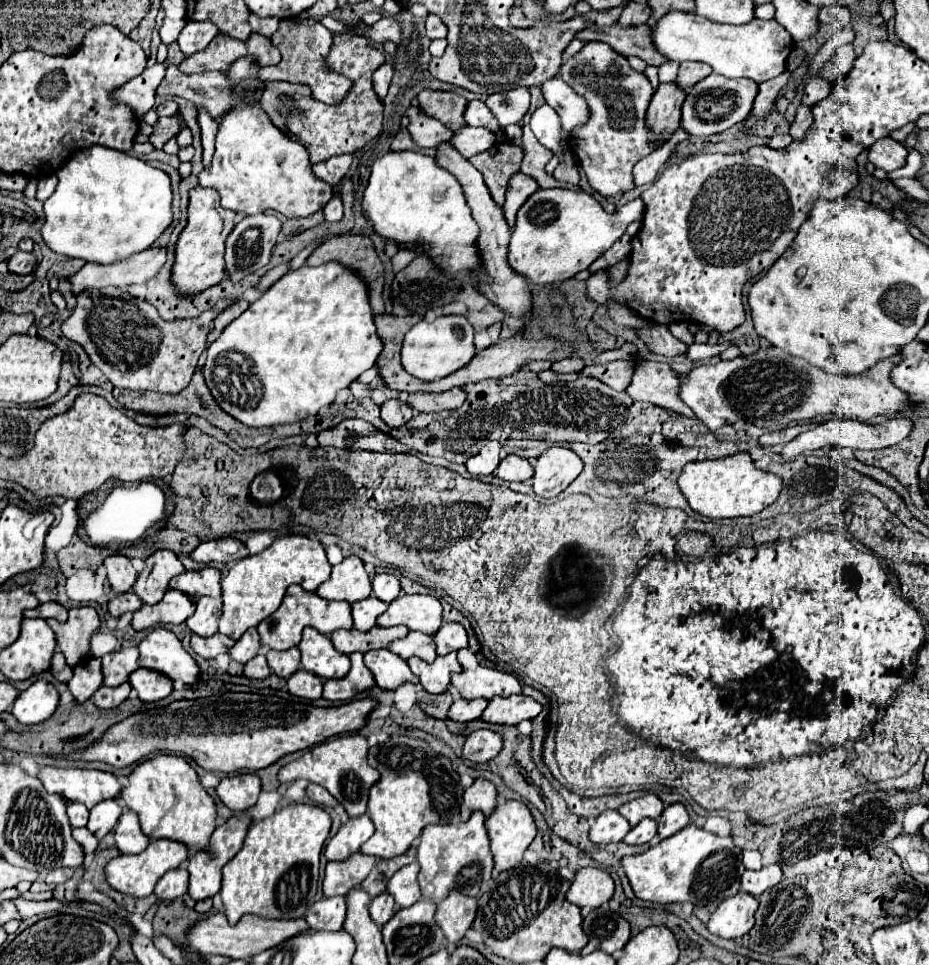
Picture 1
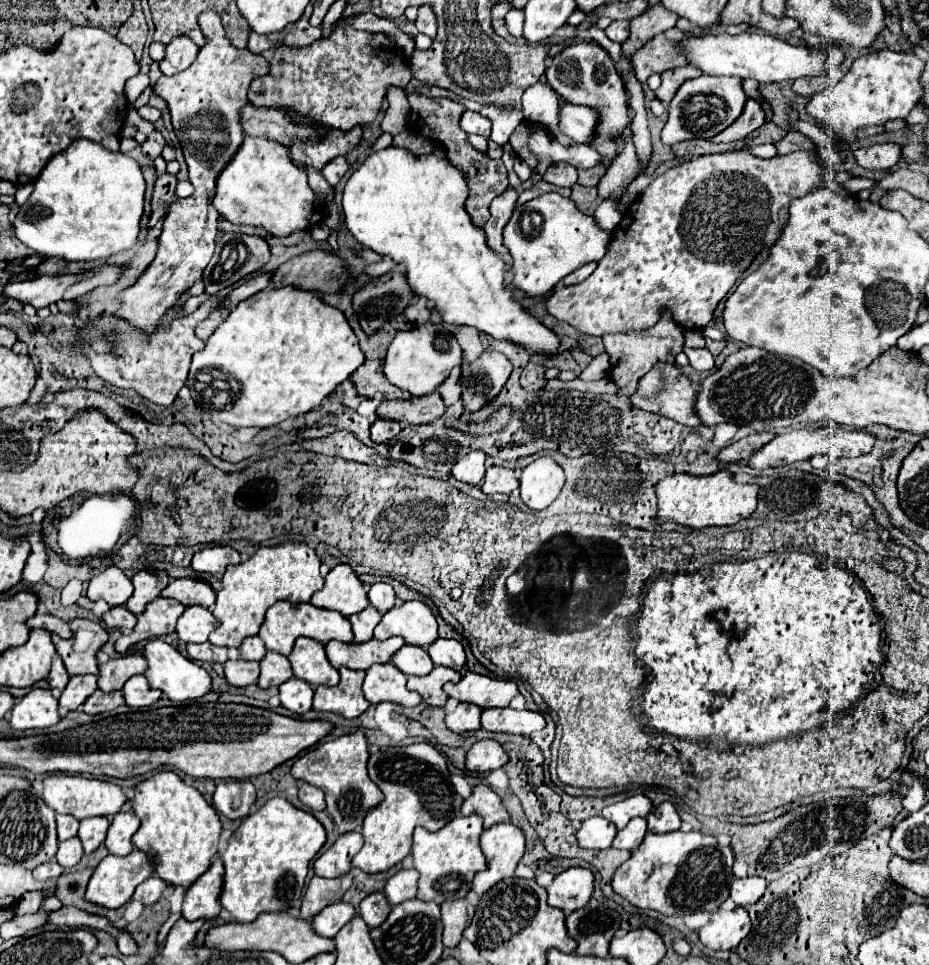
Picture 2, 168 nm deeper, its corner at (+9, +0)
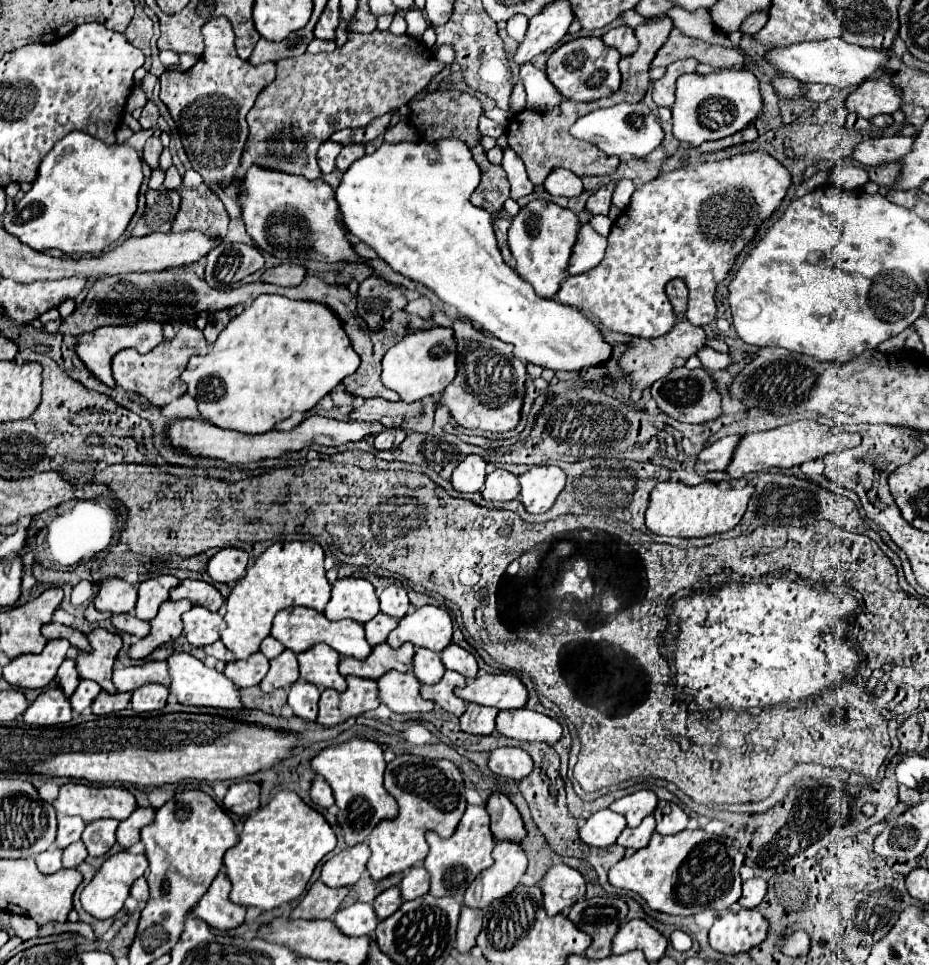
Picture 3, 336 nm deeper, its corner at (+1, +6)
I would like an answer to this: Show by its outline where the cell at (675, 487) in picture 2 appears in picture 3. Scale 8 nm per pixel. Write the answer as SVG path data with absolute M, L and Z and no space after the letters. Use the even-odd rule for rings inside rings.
M657 482L649 494L649 508L645 512L645 524L653 534L679 536L679 538L705 538L711 534L721 534L739 524L747 510L747 502L753 494L753 486L745 488L721 488L713 482L703 482L697 486L685 486L681 482Z

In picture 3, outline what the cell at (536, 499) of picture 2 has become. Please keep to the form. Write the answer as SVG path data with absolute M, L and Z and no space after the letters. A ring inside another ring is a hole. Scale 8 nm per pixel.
M533 466L519 476L519 484L519 500L523 502L525 510L529 514L543 514L553 506L563 490L565 472L559 466Z

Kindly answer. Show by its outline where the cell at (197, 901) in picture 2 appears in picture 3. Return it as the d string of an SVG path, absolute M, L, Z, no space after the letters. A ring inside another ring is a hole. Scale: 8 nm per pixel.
M221 870L221 874L213 880L213 886L205 892L205 898L201 898L201 902L195 906L193 914L217 930L231 930L241 926L245 920L245 906L233 904L229 900L229 892L231 882Z

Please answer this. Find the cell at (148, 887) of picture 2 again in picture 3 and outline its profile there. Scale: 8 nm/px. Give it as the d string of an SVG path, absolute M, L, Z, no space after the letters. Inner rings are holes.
M143 876L133 882L133 886L131 886L131 896L133 896L135 900L141 900L141 902L149 900L149 886L147 886L147 882L145 882Z

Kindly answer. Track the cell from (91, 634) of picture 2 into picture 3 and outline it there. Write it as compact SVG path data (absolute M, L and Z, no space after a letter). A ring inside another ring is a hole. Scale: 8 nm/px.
M95 630L87 638L93 646L93 654L79 654L79 658L77 658L79 676L85 680L97 682L101 686L101 690L105 690L109 694L117 692L111 682L111 672L113 672L117 654L123 648L121 636L111 634L107 630Z

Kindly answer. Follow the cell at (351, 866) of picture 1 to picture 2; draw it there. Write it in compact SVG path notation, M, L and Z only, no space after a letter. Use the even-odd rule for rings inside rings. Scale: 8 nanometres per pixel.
M347 872L339 878L321 878L313 876L301 904L301 918L313 918L321 908L337 902L343 898L347 888L353 884L353 874Z

